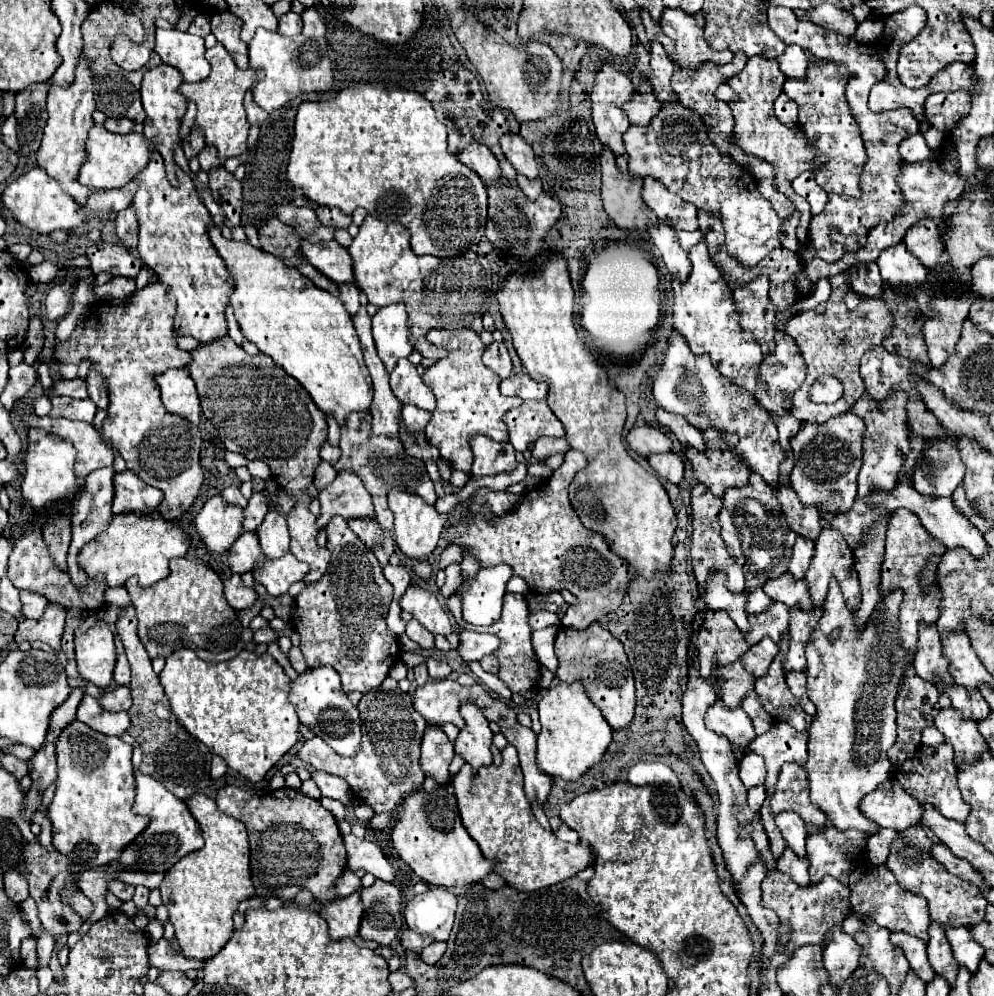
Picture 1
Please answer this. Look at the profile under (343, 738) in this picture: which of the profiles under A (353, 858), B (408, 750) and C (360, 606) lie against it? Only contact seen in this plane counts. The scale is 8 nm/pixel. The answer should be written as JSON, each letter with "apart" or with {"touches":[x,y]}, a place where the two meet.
{"A":"apart","B":{"touches":[360,741]},"C":{"touches":[335,671]}}

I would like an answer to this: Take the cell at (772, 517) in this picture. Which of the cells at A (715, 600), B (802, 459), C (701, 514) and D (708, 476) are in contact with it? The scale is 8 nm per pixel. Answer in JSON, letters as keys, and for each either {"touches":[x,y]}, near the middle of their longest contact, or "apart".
{"A":{"touches":[746,603]},"B":"apart","C":{"touches":[722,537]},"D":{"touches":[737,487]}}

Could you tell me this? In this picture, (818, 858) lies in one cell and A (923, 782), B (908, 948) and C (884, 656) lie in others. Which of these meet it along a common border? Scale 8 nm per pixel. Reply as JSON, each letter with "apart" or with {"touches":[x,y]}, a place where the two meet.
{"A":"apart","B":"apart","C":{"touches":[845,831]}}

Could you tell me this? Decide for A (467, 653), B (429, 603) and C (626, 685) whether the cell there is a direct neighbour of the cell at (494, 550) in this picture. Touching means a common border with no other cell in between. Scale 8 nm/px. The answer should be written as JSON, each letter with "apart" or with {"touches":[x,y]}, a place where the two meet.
{"A":"apart","B":"apart","C":{"touches":[579,629]}}

